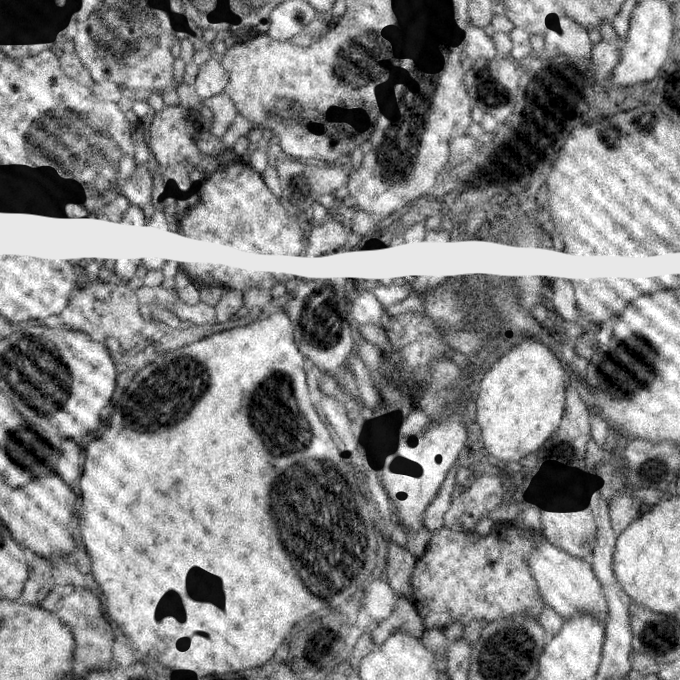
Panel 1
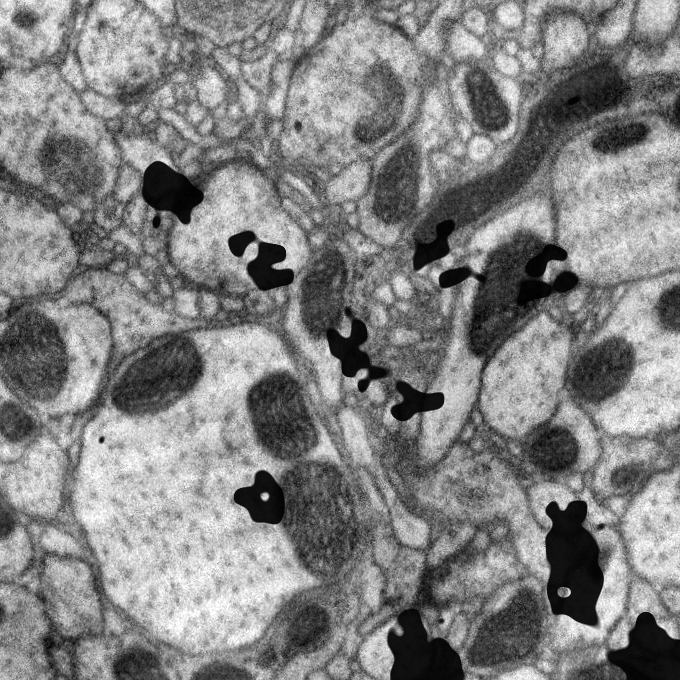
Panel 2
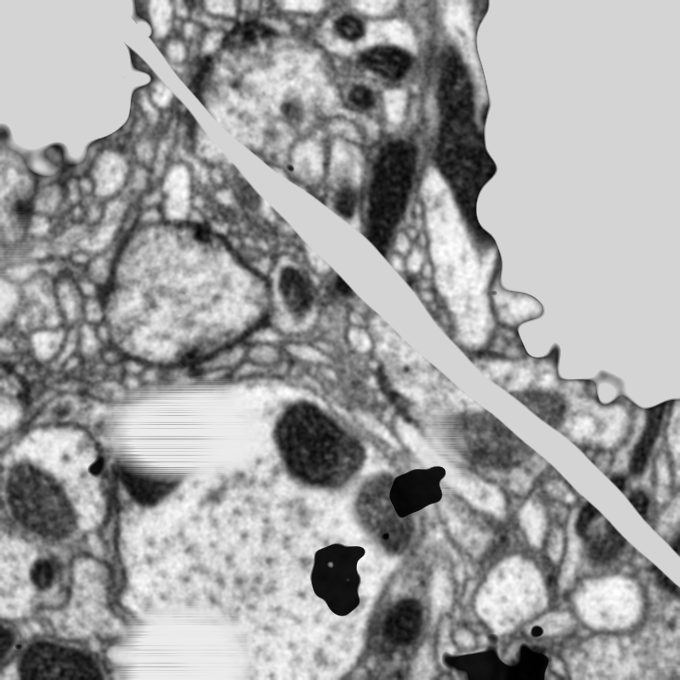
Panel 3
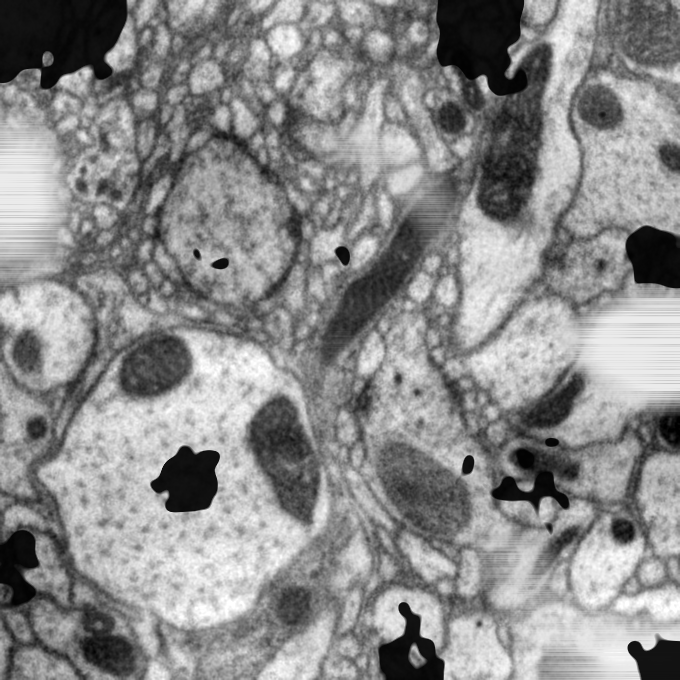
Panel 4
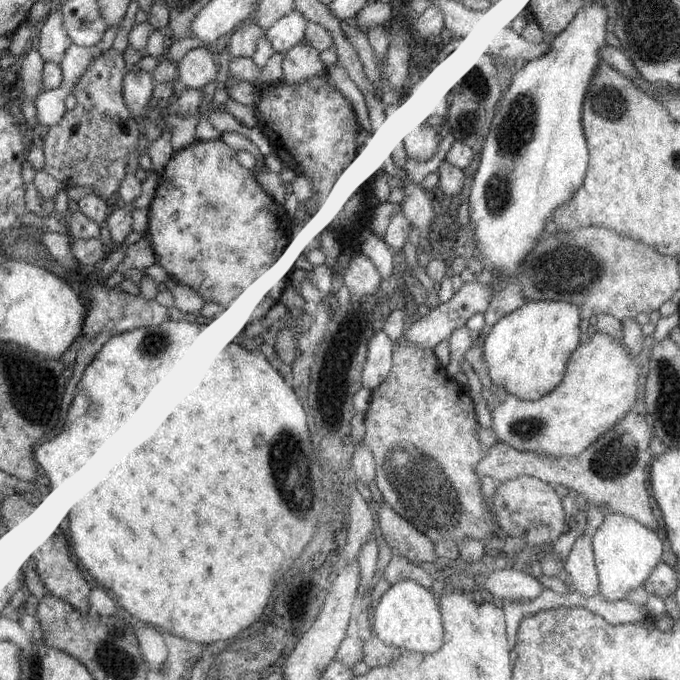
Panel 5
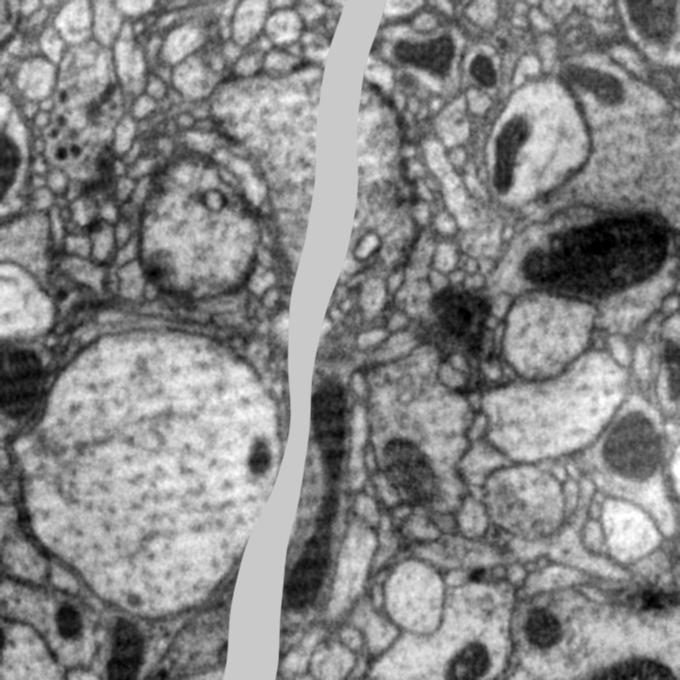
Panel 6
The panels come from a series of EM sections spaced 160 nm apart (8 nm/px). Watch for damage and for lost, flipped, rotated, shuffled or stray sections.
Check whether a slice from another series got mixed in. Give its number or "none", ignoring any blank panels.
none

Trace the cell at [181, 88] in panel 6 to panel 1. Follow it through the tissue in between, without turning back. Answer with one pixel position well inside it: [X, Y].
[211, 79]

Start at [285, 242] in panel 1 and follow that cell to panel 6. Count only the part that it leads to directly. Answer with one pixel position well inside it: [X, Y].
[186, 250]

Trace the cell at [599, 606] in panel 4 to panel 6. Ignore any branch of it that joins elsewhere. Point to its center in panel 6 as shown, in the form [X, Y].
[629, 534]

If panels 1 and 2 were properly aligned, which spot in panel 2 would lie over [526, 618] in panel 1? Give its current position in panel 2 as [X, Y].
[527, 609]

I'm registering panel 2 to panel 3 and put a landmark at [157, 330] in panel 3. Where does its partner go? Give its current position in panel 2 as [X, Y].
[199, 249]

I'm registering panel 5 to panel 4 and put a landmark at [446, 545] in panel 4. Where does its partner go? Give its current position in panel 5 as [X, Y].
[454, 552]

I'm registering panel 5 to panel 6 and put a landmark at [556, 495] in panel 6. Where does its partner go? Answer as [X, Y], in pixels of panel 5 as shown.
[549, 501]

